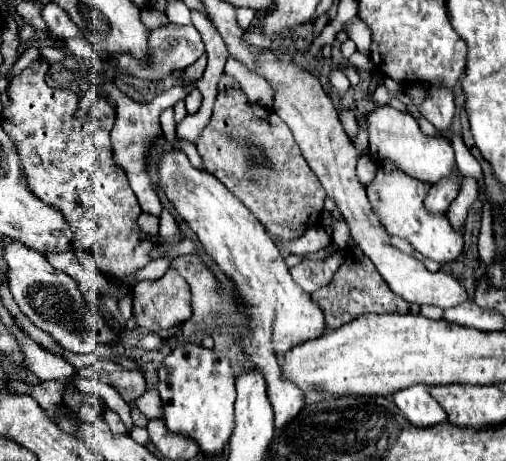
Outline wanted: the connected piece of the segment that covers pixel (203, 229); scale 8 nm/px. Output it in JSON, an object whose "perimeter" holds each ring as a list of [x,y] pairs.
{"perimeter":[[[183,151],[165,153],[159,163],[159,175],[159,187],[163,187],[167,199],[197,233],[199,243],[221,271],[235,281],[239,295],[249,305],[251,325],[236,327],[230,334],[240,339],[239,345],[249,355],[252,366],[263,373],[267,395],[275,411],[275,429],[281,429],[281,425],[287,425],[297,411],[303,409],[305,397],[291,381],[281,377],[277,356],[285,355],[297,343],[319,337],[325,331],[323,313],[313,305],[309,293],[291,279],[281,251],[265,227],[261,227],[255,215],[217,177],[195,169]]]}

